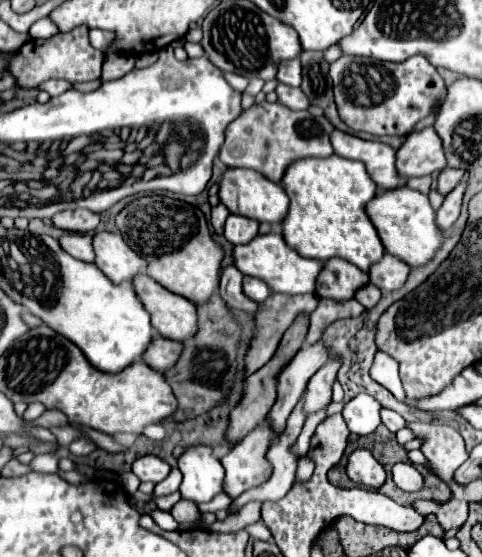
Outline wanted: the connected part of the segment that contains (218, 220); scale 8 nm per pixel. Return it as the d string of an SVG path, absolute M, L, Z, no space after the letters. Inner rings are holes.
M217 204L213 208L213 212L211 212L211 224L213 224L213 230L215 230L217 236L223 234L223 224L225 224L227 216L229 216L229 210L223 204Z

